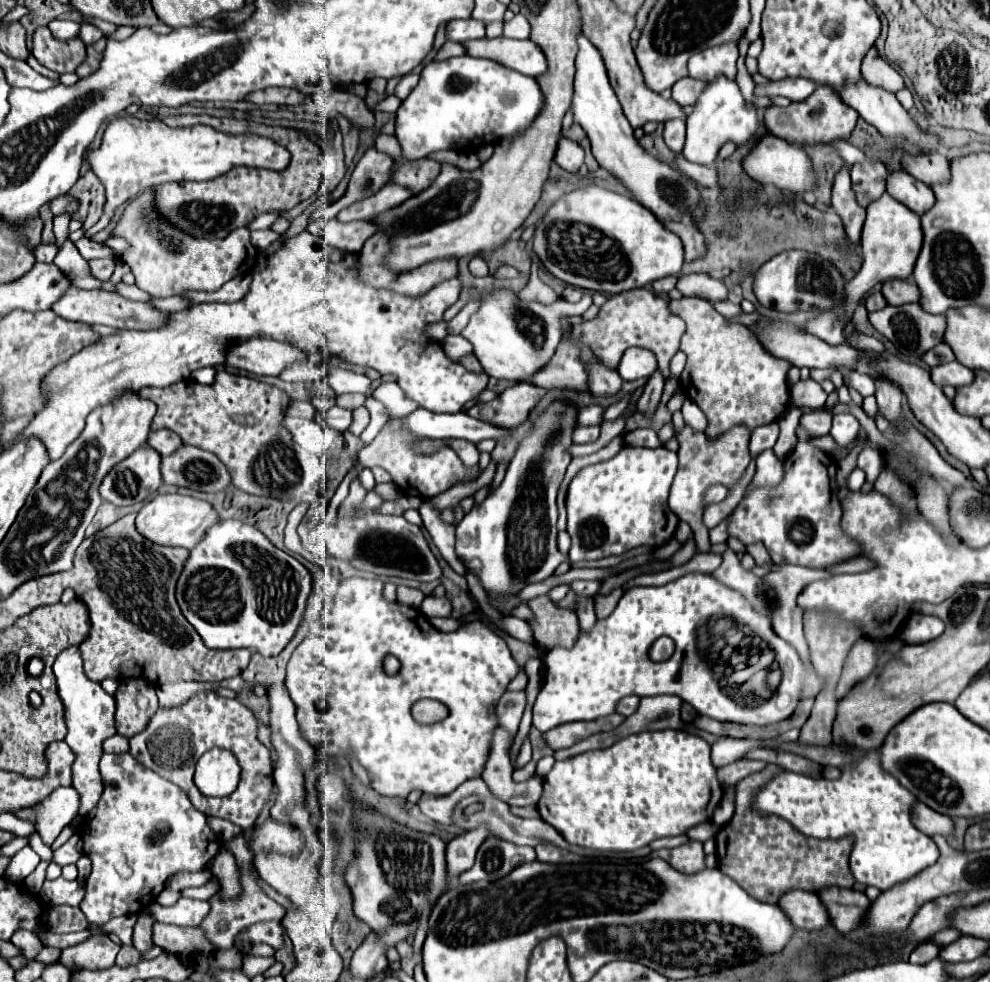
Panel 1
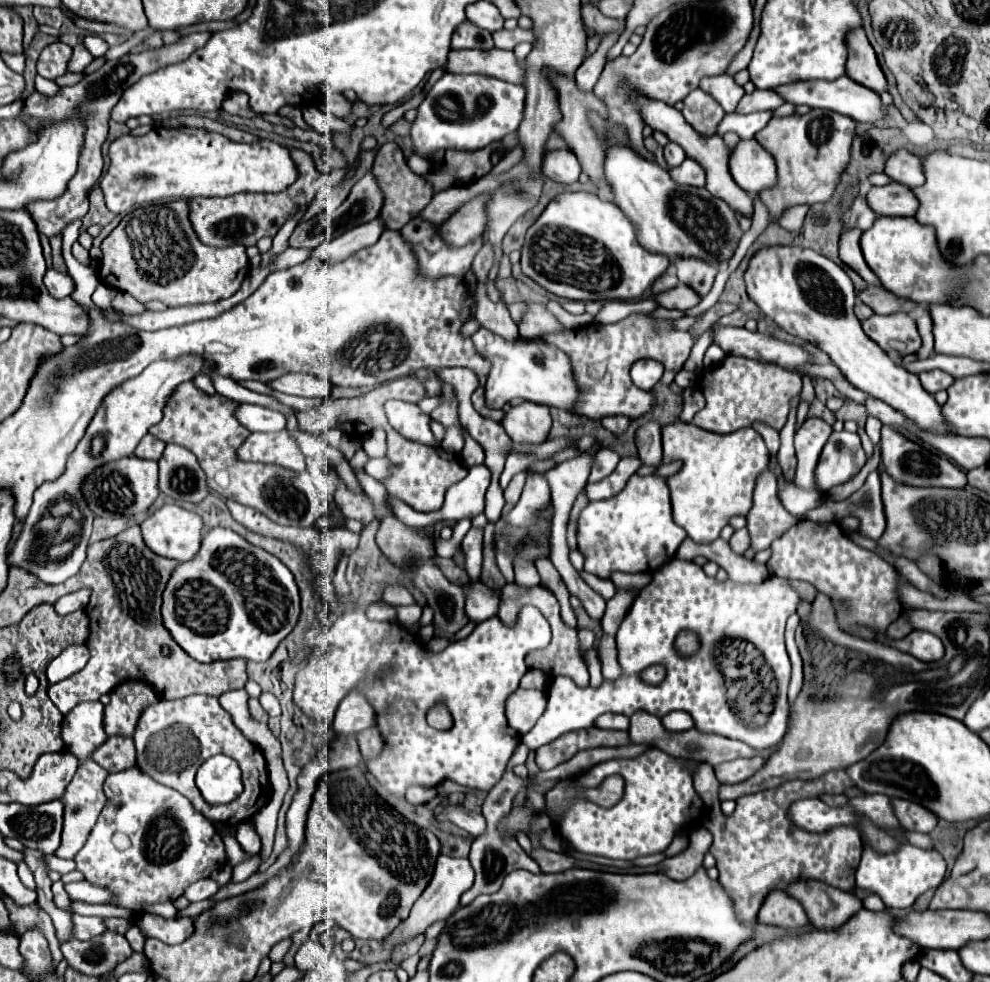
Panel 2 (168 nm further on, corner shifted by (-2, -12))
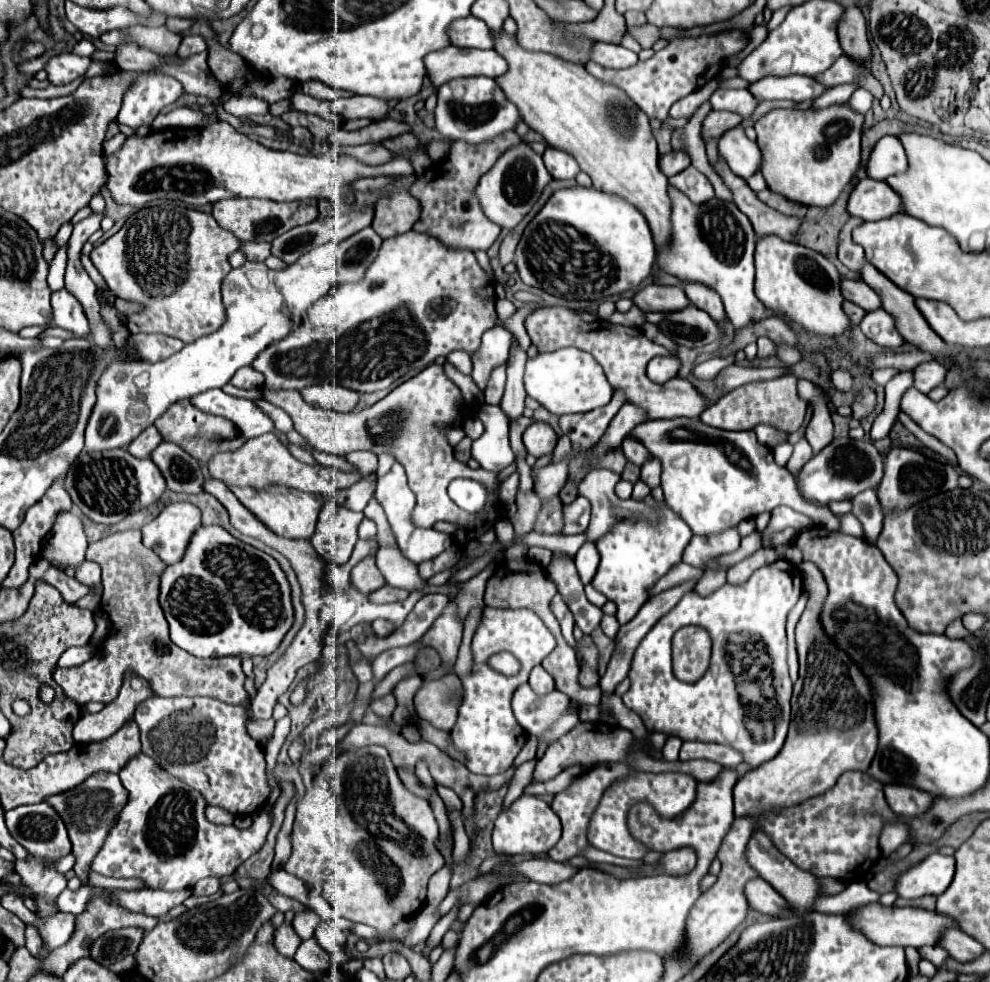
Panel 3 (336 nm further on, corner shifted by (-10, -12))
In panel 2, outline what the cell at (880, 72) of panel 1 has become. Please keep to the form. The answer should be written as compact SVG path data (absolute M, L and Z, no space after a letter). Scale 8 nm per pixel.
M852 31L848 35L848 47L850 47L850 59L846 63L846 75L876 93L888 91L888 81L878 65L876 53L874 53L866 33Z

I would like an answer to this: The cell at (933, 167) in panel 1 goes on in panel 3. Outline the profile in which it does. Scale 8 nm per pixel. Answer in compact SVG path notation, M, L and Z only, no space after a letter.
M882 137L870 153L870 159L866 163L866 175L870 179L886 179L894 173L906 171L906 167L908 161L902 143L896 137Z

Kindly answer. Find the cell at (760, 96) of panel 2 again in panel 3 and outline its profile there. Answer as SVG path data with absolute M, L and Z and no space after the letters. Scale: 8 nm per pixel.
M710 111L706 115L706 119L702 121L702 141L704 145L712 139L718 139L722 133L726 133L728 129L740 125L740 115L734 115L730 111Z

